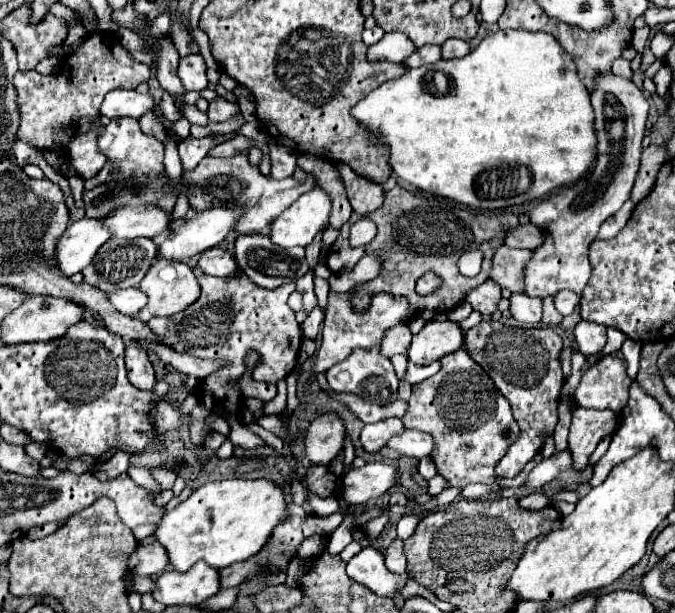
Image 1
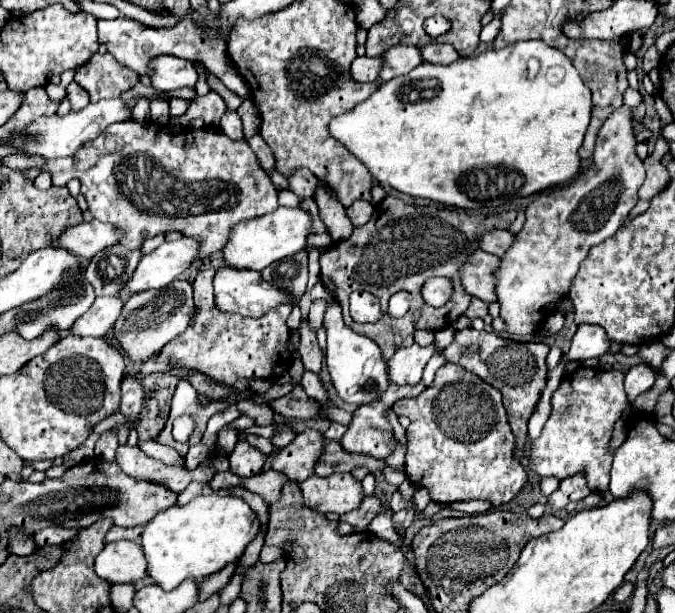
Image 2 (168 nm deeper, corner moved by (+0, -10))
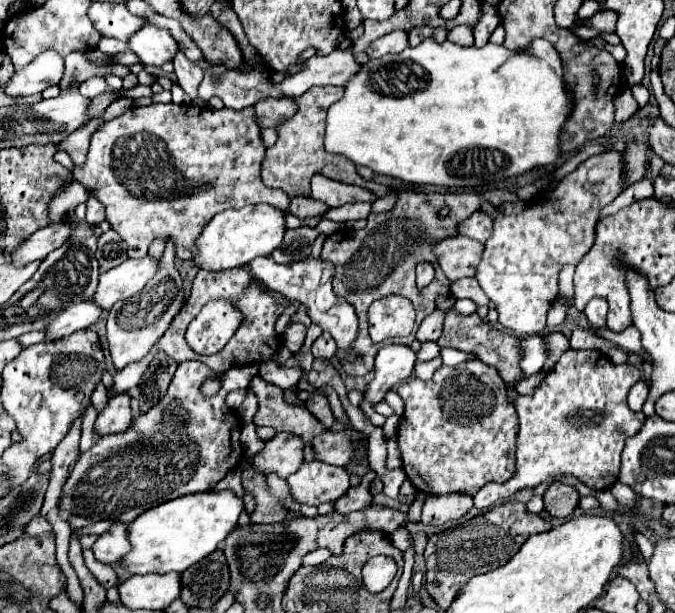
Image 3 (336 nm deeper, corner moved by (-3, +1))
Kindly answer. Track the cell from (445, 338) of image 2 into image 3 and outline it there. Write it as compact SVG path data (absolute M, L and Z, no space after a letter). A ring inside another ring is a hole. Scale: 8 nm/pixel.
M431 341L421 345L419 352L417 353L417 361L423 362L429 361L440 356L440 346L437 342Z

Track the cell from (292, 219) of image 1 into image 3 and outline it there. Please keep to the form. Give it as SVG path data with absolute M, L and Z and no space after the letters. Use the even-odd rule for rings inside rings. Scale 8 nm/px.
M245 205L241 209L227 209L217 213L199 237L199 253L195 263L199 269L233 269L247 265L255 257L269 257L283 241L285 211L273 205Z

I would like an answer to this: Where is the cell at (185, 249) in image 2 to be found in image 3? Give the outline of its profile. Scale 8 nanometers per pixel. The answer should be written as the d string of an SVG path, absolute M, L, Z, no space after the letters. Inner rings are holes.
M145 255L139 259L127 259L121 265L99 275L99 287L93 297L105 311L109 311L117 301L125 301L155 277L159 269L159 259Z

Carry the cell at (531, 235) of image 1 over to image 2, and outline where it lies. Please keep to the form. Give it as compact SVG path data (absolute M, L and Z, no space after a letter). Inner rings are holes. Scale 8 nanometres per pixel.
M490 230L484 232L484 236L480 236L480 250L494 256L502 256L510 248L512 240L514 234L510 234L508 230Z

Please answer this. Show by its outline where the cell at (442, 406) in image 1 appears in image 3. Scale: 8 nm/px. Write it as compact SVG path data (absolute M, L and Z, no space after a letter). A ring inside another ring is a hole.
M477 359L465 361L457 367L441 365L429 381L423 383L417 377L411 377L397 389L397 393L405 401L405 415L401 417L397 439L403 471L417 491L423 491L425 495L473 495L489 481L507 483L515 475L515 441L519 433L519 419L513 403L507 397L507 387L495 369Z

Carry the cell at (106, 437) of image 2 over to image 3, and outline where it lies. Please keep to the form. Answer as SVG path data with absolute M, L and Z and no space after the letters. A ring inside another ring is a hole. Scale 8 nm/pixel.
M99 385L97 389L95 389L95 393L91 395L91 403L93 403L93 407L95 407L95 411L97 413L101 413L105 407L107 407L107 403L109 403L109 391L103 387L103 385Z

